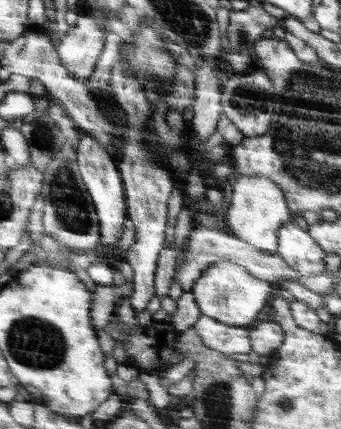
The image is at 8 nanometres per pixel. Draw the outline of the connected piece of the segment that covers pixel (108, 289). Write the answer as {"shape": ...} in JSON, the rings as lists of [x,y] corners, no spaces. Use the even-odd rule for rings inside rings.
{"shape":[[[130,279],[122,285],[96,283],[96,288],[92,291],[92,295],[95,297],[92,303],[93,328],[96,331],[104,330],[109,323],[108,316],[105,314],[116,308],[117,302],[122,298],[129,298],[132,294],[133,284]],[[100,313],[103,314],[102,317],[99,317]]]}

